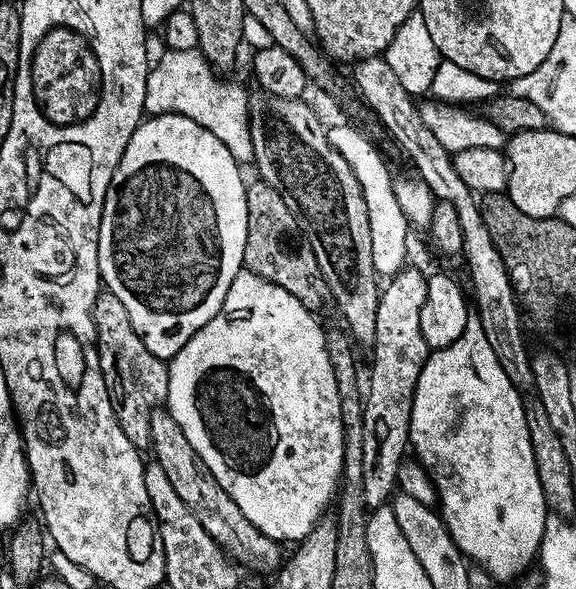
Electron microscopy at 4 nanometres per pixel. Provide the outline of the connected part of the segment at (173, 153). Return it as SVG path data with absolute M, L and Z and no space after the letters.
M167 112L165 116L148 116L141 119L140 125L134 130L118 166L114 170L114 178L110 178L110 186L106 190L104 199L104 209L102 210L102 222L100 223L100 233L98 234L98 266L100 267L100 279L103 287L112 292L119 300L126 305L126 311L130 313L130 322L134 322L134 330L138 338L160 360L171 361L172 357L210 322L222 310L222 302L226 302L226 294L234 282L234 278L244 268L244 251L246 250L246 230L248 229L248 219L246 218L246 180L240 177L241 165L198 122L194 122L185 116L175 116Z

